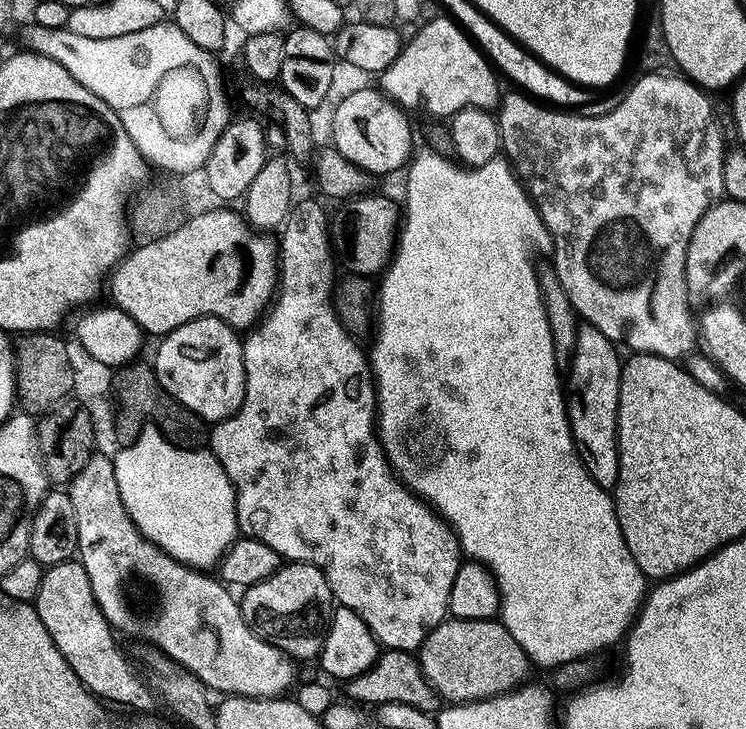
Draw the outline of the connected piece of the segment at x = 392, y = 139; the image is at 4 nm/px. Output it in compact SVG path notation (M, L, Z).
M375 87L358 90L335 105L331 143L342 155L368 174L392 172L409 163L408 117L403 108L393 103Z

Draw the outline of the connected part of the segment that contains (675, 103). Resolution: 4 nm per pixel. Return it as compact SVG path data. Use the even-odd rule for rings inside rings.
M644 74L621 98L620 104L614 105L609 112L598 113L597 116L579 116L576 113L579 111L576 110L553 110L523 91L512 90L498 105L498 123L503 155L522 181L532 203L544 220L551 240L550 248L553 248L552 264L556 267L556 280L560 283L565 298L572 303L573 310L581 316L579 319L602 330L602 334L606 334L606 338L610 338L617 345L629 344L633 353L648 352L651 356L667 356L670 360L679 361L688 356L698 344L698 324L697 321L696 324L692 321L692 308L688 305L690 288L685 284L687 246L704 212L724 196L722 174L726 141L716 120L713 101L708 101L709 93L683 75L660 75L664 74Z

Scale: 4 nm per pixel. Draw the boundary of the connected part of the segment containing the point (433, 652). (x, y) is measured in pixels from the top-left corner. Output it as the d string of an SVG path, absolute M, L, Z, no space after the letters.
M446 618L423 640L416 657L423 676L447 703L475 703L518 688L532 668L531 660L506 630L503 621Z

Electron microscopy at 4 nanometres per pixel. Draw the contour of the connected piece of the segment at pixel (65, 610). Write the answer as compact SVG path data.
M78 560L49 565L43 571L34 597L34 607L59 653L93 696L136 710L149 708L153 693L145 679L136 674L127 658L118 650L114 630L102 614L93 596L89 575Z

